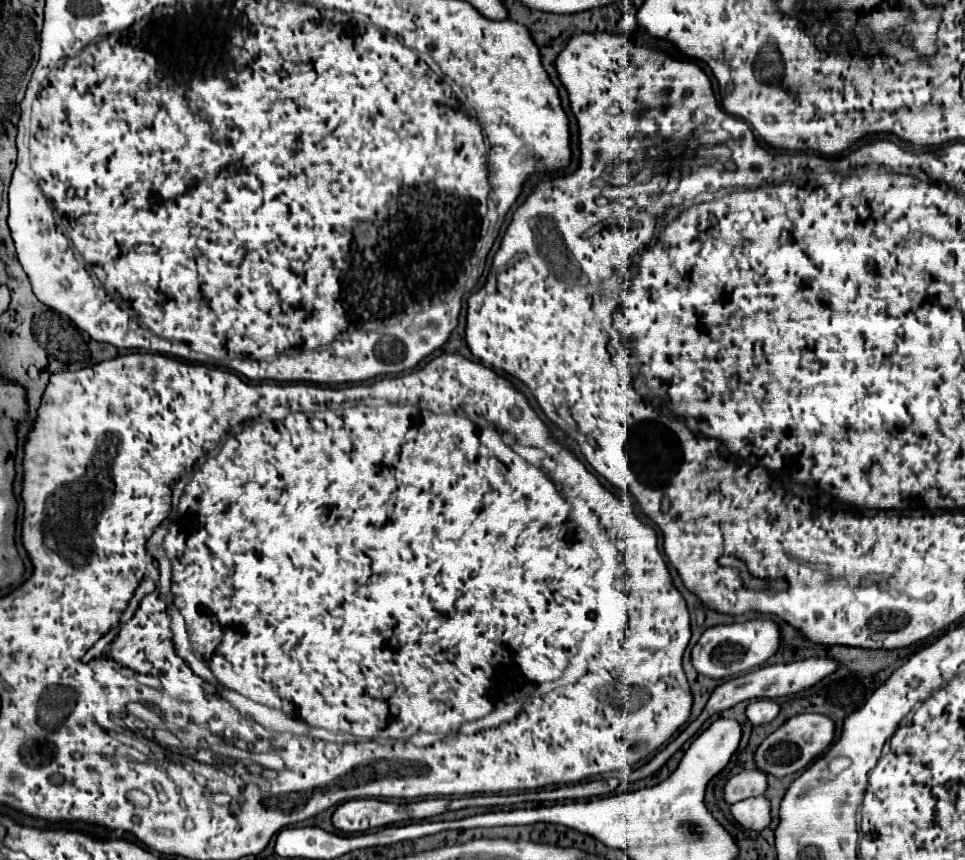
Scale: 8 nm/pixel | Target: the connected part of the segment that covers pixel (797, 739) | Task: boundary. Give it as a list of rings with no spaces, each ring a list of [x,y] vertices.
[[[816,713],[794,715],[784,725],[780,725],[774,733],[770,733],[762,741],[762,745],[756,747],[754,751],[756,769],[774,777],[786,777],[798,773],[806,769],[814,761],[814,757],[820,755],[832,743],[832,737],[834,737],[834,723],[828,717]]]

